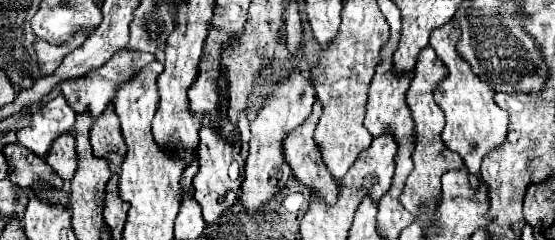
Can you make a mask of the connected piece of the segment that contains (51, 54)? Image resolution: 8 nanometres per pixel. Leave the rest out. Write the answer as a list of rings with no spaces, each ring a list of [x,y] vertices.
[[[83,31],[75,33],[75,39],[71,37],[71,39],[69,39],[67,43],[63,43],[61,47],[53,47],[53,45],[37,39],[35,51],[37,51],[37,57],[39,57],[39,61],[41,61],[41,75],[47,75],[47,73],[55,71],[55,67],[61,63],[61,59],[63,59],[67,53],[71,53],[73,49],[77,49],[85,39],[87,39],[87,33],[83,33]]]

